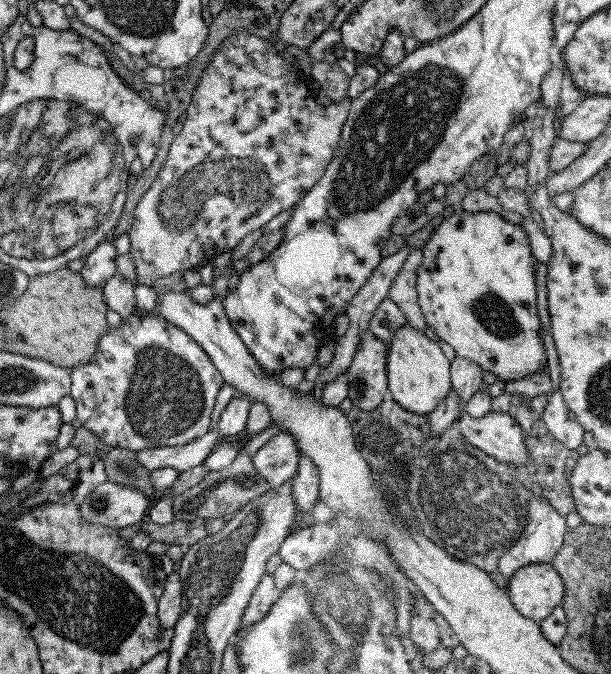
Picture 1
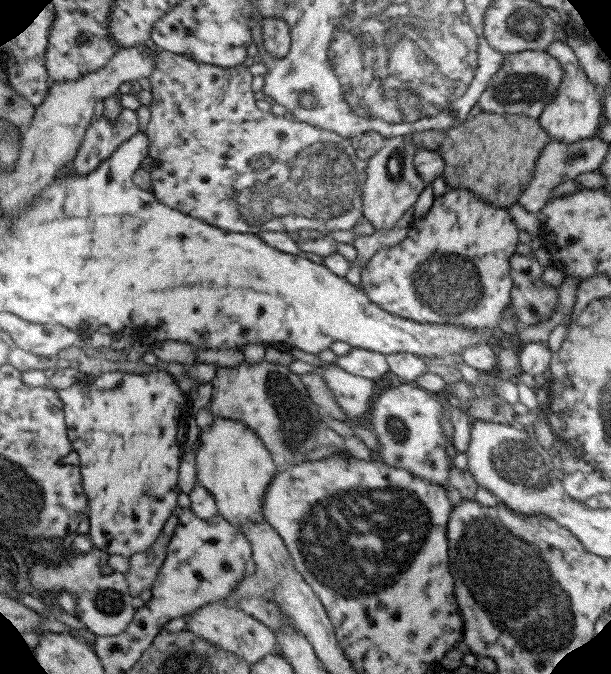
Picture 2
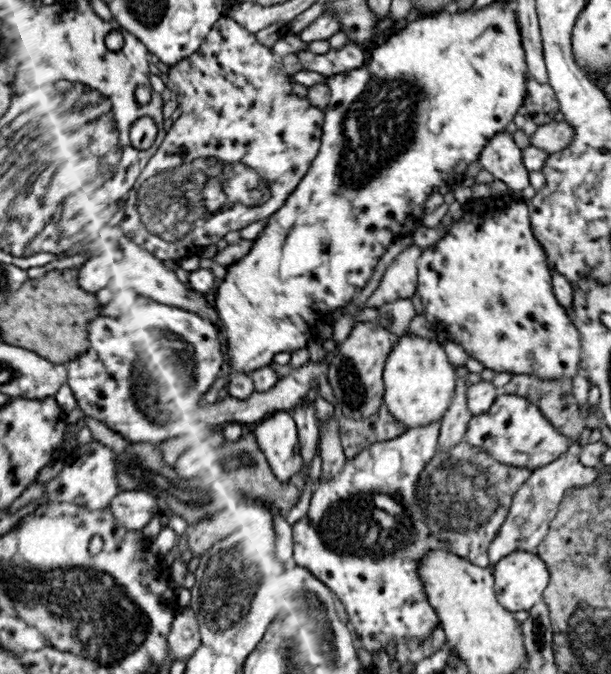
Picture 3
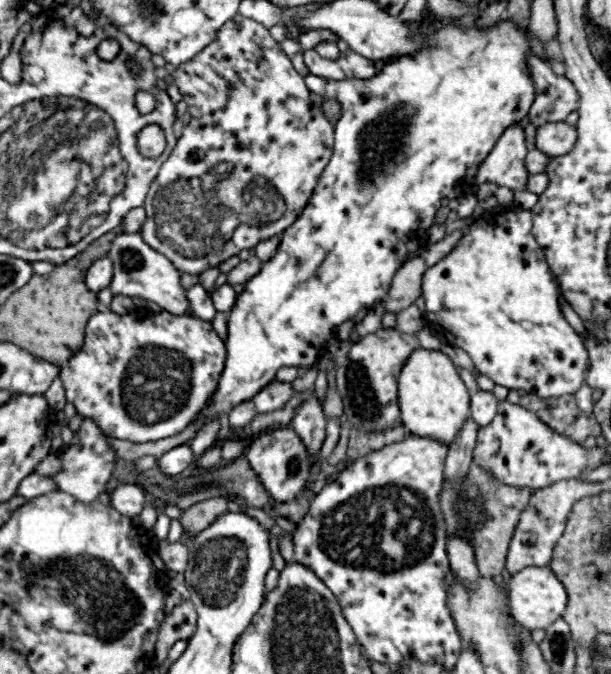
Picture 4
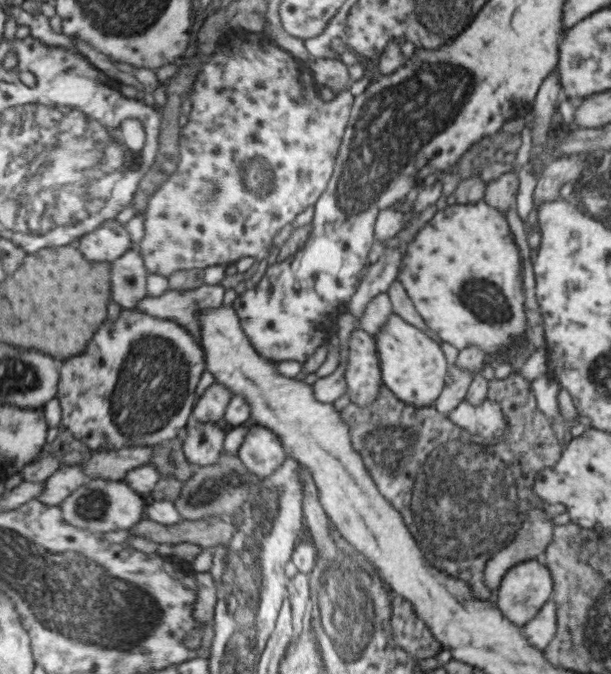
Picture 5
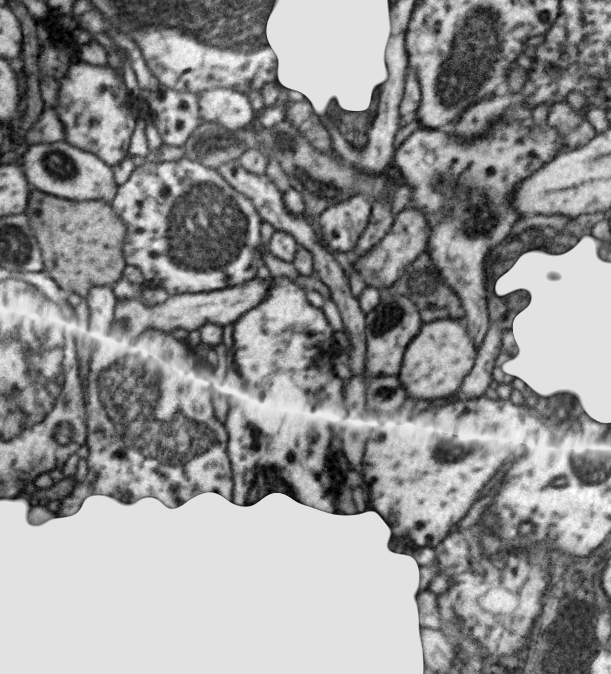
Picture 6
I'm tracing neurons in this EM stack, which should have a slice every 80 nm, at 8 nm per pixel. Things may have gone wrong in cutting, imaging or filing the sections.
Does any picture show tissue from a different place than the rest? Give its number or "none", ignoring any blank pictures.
none

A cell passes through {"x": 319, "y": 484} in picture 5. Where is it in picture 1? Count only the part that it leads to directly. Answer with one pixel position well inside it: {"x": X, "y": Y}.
{"x": 479, "y": 612}

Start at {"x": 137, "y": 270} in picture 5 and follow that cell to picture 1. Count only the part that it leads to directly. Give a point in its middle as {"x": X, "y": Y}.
{"x": 119, "y": 295}

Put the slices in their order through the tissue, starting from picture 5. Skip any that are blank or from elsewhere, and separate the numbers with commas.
5, 1, 6, 3, 4, 2

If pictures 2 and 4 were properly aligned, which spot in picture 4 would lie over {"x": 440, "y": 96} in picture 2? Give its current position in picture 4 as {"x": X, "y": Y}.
{"x": 52, "y": 234}

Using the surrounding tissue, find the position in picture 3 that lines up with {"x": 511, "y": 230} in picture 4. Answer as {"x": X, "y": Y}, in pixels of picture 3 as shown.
{"x": 508, "y": 221}

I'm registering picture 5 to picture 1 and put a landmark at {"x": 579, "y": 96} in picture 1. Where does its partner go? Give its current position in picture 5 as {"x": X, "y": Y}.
{"x": 578, "y": 89}

